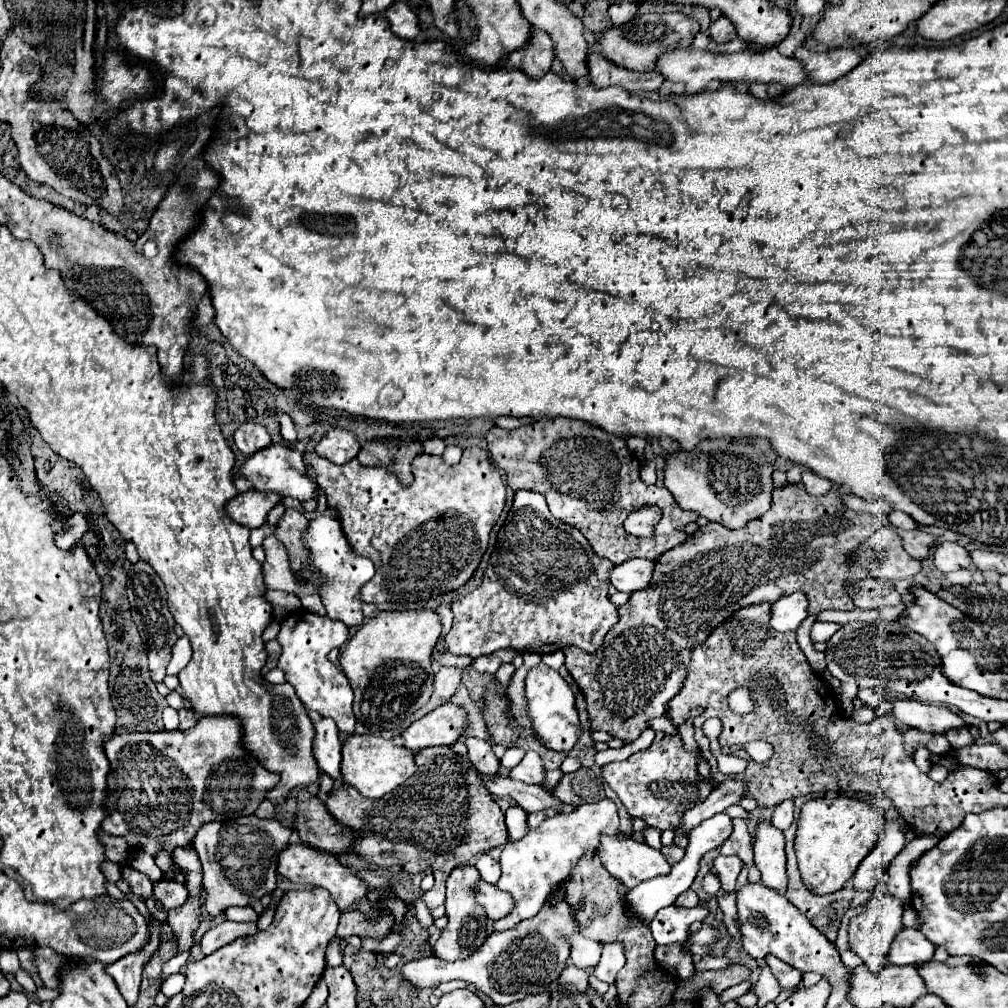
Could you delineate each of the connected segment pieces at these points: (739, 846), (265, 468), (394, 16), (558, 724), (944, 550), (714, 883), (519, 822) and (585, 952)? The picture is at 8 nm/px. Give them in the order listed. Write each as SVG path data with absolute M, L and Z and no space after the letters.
M733 818L733 834L725 840L721 846L721 854L735 854L749 866L749 882L759 880L759 872L753 866L753 848L751 848L751 836L747 832L745 822L739 818Z
M279 442L271 444L269 448L263 448L261 452L255 452L247 460L243 460L243 464L237 468L237 474L241 478L249 480L253 486L251 490L257 490L257 492L277 492L281 496L291 496L295 500L315 498L317 486L305 474L303 454L295 448L289 448L289 446L279 444Z
M395 2L387 12L387 20L391 22L391 30L403 38L403 40L415 40L421 32L419 28L419 18L415 10L407 2Z
M543 662L529 670L525 684L527 684L525 696L529 702L529 714L531 714L531 720L533 720L533 726L539 734L539 738L545 742L547 748L551 748L555 752L569 752L571 746L579 738L579 728L577 728L579 718L577 718L577 710L575 710L575 696L573 696L569 684L559 676L557 670L549 668Z
M939 542L933 548L933 560L935 568L941 572L951 572L959 568L973 570L973 562L969 558L969 552L961 548L957 542Z
M705 874L705 878L703 878L703 882L701 882L701 886L703 886L703 890L709 894L709 896L715 896L717 894L717 890L721 888L721 882L719 882L719 878L715 876L715 874Z
M513 806L505 812L505 822L507 822L507 830L509 830L509 838L511 840L521 840L529 826L527 826L527 812L521 806Z
M577 932L571 938L571 946L573 946L571 948L571 964L587 970L599 962L599 954L601 954L599 942L593 942L593 940L589 940Z

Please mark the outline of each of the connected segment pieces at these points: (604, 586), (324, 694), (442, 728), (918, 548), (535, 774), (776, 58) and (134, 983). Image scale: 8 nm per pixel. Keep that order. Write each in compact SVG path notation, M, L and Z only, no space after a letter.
M517 490L513 506L497 536L497 548L489 558L485 576L477 590L453 600L453 626L445 636L445 648L457 656L485 656L501 648L517 652L551 654L565 646L577 646L593 654L609 628L619 620L617 606L609 600L609 570L613 564L593 554L585 536L557 518L547 508L545 496L529 490Z
M305 608L289 612L277 634L277 642L283 646L279 668L285 672L287 682L295 688L299 700L309 708L317 710L321 716L335 720L337 728L345 734L355 732L355 714L351 710L353 690L345 674L327 660L327 654L333 648L343 648L349 640L349 628L327 616L317 616Z
M443 704L401 732L403 746L411 752L431 746L451 746L465 726L465 710L455 704Z
M917 528L911 532L899 532L903 540L903 548L917 560L923 560L929 554L929 546L935 542L935 536L929 534L925 528Z
M531 750L525 752L523 760L515 768L511 768L509 772L511 772L511 778L521 780L525 784L541 784L545 778L541 758L537 752L531 752Z
M677 48L677 50L669 50L663 52L657 58L657 70L661 72L661 76L669 82L683 82L685 84L685 94L695 94L695 92L703 92L705 86L711 80L719 80L719 82L779 82L785 88L797 86L807 82L807 76L803 72L803 66L795 60L795 58L787 58L781 56L779 50L773 48L765 48L765 50L739 50L733 54L713 54L709 50L697 50L697 48Z
M149 916L149 944L143 950L125 954L121 960L113 962L107 966L107 974L115 980L119 992L127 1000L127 1004L135 1004L137 994L139 994L139 984L141 984L141 974L143 966L151 960L151 956L159 950L161 946L161 926L165 922L157 920L155 916Z

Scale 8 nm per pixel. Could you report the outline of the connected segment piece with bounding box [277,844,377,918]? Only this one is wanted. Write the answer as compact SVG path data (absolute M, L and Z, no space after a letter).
M289 844L281 850L277 872L291 882L299 882L299 884L307 884L307 886L321 886L321 888L329 890L329 894L333 896L333 900L337 902L341 912L361 910L363 914L367 914L371 918L373 918L373 914L377 914L369 906L369 900L367 900L367 892L369 892L367 884L363 880L359 880L357 876L353 876L345 866L341 866L337 856L333 856L331 852L323 852L323 850L305 846L305 844Z

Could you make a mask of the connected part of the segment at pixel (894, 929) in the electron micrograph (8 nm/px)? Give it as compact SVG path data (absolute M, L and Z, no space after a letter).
M885 880L877 886L873 898L867 902L867 912L859 914L855 918L851 918L849 922L849 948L863 960L863 964L867 964L873 972L881 972L881 968L887 964L887 956L889 956L889 946L891 940L897 936L897 932L903 928L901 922L901 914L903 914L903 904L897 898L891 898L887 894L887 886Z

